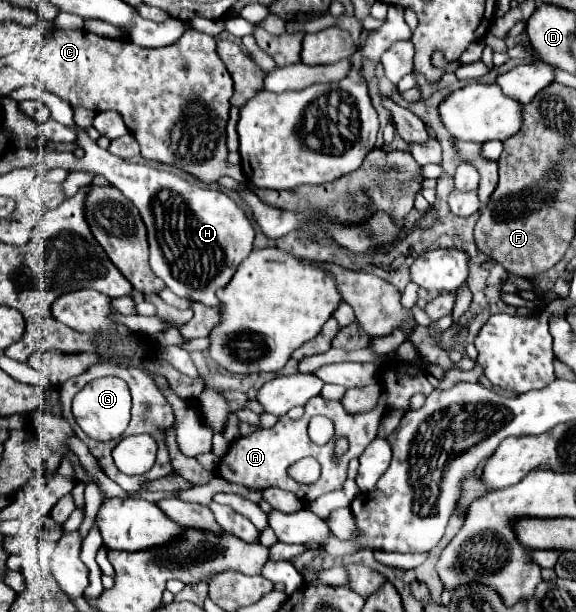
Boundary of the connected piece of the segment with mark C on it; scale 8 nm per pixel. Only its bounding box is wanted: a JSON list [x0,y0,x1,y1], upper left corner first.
[33,25,245,183]

